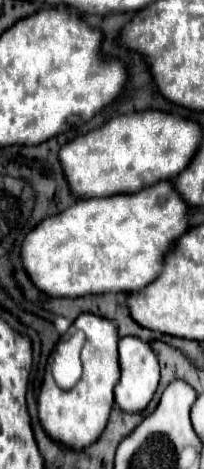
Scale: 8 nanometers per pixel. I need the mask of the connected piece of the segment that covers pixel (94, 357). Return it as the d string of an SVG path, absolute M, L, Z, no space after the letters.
M80 314L68 332L76 330L86 334L86 344L82 348L82 378L74 388L60 392L60 398L38 398L38 420L50 440L70 450L84 450L100 438L114 406L112 392L118 382L118 330L112 322L94 314Z

